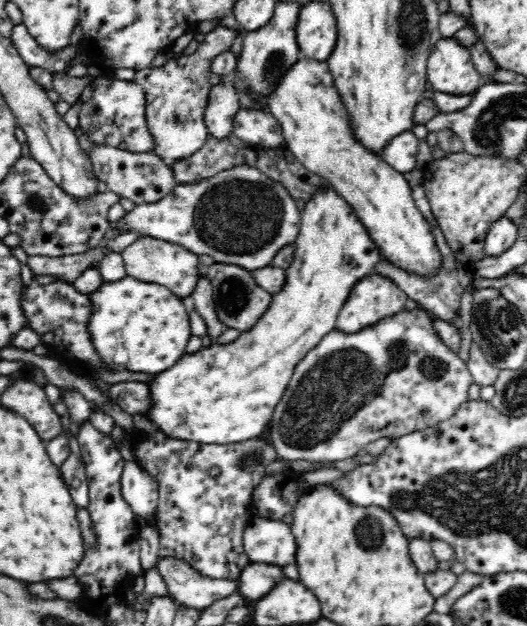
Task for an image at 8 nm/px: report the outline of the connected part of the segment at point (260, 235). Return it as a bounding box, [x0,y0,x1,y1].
[109,165,300,272]

